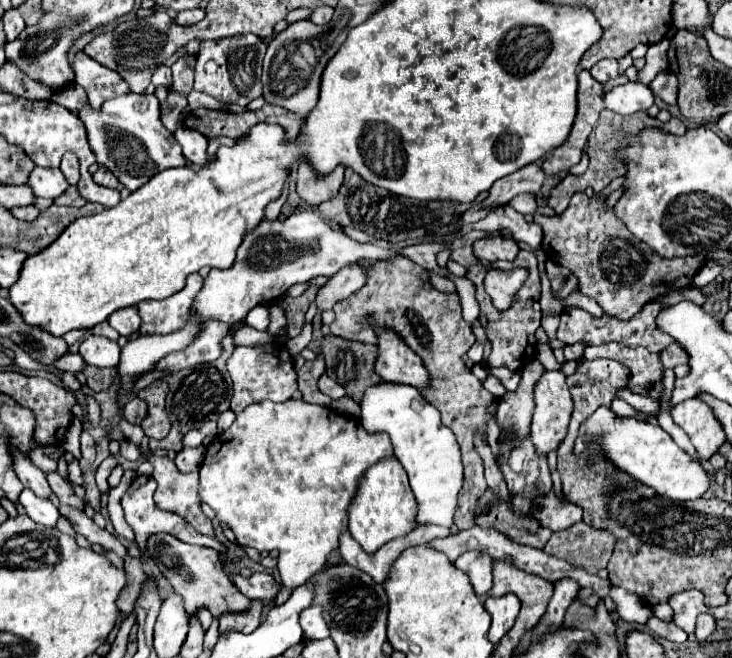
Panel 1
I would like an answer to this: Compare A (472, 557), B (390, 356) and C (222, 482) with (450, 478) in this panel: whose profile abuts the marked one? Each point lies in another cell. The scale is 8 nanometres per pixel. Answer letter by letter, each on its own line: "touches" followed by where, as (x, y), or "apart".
A: apart
B: touches (401, 384)
C: touches (377, 433)

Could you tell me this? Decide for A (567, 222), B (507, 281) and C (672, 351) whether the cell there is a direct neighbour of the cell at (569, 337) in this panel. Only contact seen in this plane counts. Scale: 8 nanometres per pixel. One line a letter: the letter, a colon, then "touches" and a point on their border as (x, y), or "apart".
A: touches (631, 316)
B: apart
C: touches (665, 346)

